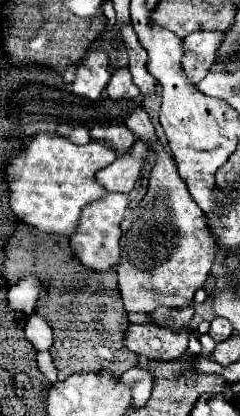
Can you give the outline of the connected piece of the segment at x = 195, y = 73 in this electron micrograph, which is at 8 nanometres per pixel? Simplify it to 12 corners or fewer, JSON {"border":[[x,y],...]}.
{"border":[[222,31],[182,41],[182,69],[198,85],[216,61]]}

